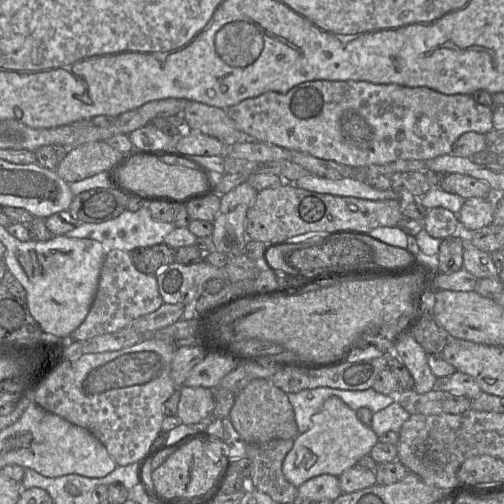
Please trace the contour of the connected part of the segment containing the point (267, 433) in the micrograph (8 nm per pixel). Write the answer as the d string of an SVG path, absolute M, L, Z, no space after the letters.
M253 379L236 395L228 417L246 444L267 443L277 439L295 439L299 435L288 395L269 379Z

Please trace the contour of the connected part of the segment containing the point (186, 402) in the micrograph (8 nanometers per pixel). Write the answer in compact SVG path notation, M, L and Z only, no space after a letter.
M179 386L179 390L181 395L176 417L180 419L181 423L191 426L208 421L214 409L214 390L204 387L187 386Z

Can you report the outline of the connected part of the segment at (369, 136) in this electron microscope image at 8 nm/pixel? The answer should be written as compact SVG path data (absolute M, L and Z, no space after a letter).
M308 81L294 86L286 93L266 92L257 97L245 99L237 105L226 109L226 112L234 121L237 128L253 140L276 145L287 150L295 150L322 160L334 161L353 168L383 165L397 160L430 160L441 155L452 153L452 148L456 140L467 132L476 132L485 135L494 129L492 107L477 103L471 95L445 95L427 87L405 87L398 84L372 84L365 81Z

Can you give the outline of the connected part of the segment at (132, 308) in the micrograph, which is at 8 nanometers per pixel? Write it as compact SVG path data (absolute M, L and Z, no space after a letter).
M107 250L94 302L85 320L70 335L70 340L83 341L117 332L127 327L133 320L156 311L163 303L155 275L138 271L129 252Z

